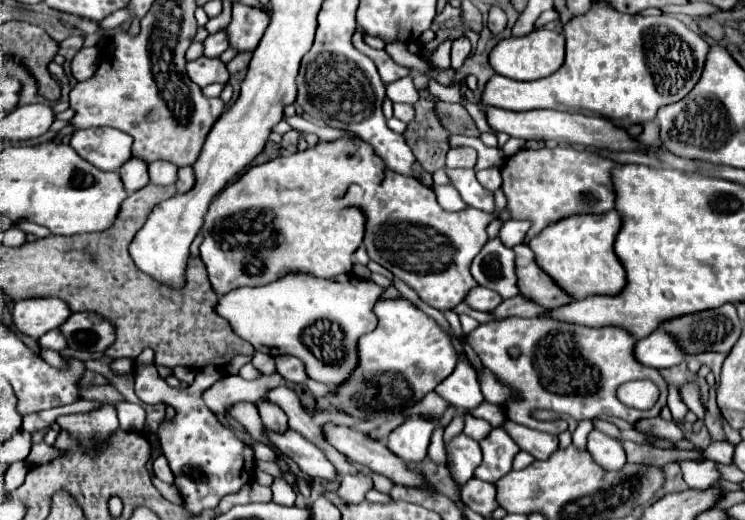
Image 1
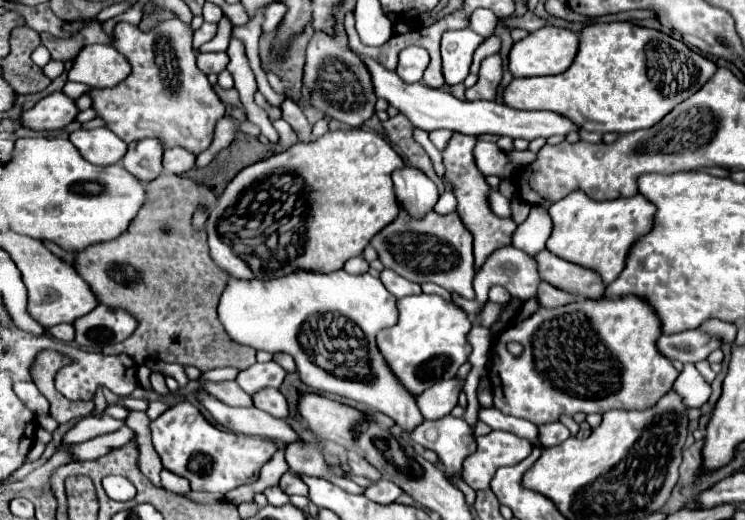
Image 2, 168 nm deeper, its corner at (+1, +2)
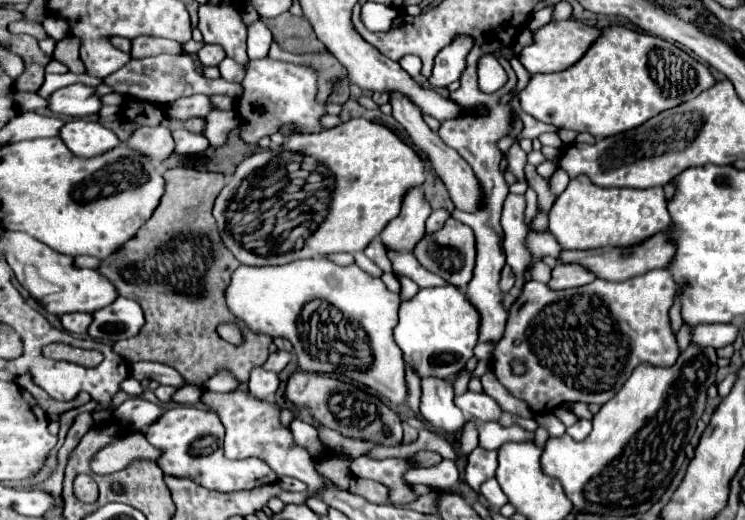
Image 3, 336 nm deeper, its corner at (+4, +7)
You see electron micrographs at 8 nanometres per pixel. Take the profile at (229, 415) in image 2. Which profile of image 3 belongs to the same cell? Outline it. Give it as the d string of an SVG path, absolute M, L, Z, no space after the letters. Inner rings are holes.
M136 362L136 364L130 364L130 376L136 378L136 380L144 380L144 378L158 380L160 384L168 384L168 386L174 386L174 388L186 386L184 378L174 368L168 368L168 366L158 364L158 362Z

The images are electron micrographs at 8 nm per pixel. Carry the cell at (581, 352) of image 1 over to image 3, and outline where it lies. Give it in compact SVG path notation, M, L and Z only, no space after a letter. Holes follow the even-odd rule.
M652 270L652 272L646 272L642 276L636 276L632 280L626 280L626 282L606 282L606 280L594 280L592 284L588 286L582 286L582 288L572 288L572 290L562 290L562 292L554 292L554 290L548 290L544 284L540 282L526 282L524 284L524 290L520 294L520 298L514 302L512 310L510 310L510 316L508 316L508 324L506 324L506 330L504 330L504 336L502 340L496 344L496 352L492 356L492 372L496 374L496 378L500 380L500 384L512 394L516 396L518 400L524 400L528 404L528 408L532 412L552 412L554 408L562 406L564 402L586 402L586 404L604 404L608 402L622 386L624 382L630 378L632 370L640 364L652 364L652 366L660 366L660 368L670 368L678 356L680 356L680 350L678 350L678 344L676 344L676 338L670 330L670 320L668 320L668 310L674 302L674 296L676 296L676 284L670 276L670 272L666 270ZM514 360L520 360L524 366L526 366L526 372L524 374L514 374L512 370L512 362Z

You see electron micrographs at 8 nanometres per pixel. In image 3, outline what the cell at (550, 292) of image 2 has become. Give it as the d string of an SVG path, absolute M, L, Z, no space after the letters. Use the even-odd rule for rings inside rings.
M556 264L552 268L552 278L546 286L552 290L580 288L584 284L590 284L592 280L594 280L594 276L578 264Z

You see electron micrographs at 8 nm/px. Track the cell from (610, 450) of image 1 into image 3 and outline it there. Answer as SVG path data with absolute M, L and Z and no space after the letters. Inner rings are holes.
M578 420L574 426L566 428L566 434L570 434L574 440L584 440L592 430L592 424L590 420Z

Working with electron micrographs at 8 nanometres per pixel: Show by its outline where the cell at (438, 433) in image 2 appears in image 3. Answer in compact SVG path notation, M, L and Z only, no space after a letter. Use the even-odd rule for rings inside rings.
M424 378L422 380L422 404L420 404L422 418L426 420L432 430L440 434L454 434L458 432L466 418L460 408L454 404L454 390L448 380L440 378Z

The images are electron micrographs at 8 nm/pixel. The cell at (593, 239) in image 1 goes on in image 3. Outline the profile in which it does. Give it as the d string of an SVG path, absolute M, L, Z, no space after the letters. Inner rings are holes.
M588 176L572 178L568 188L556 198L550 208L550 234L566 250L588 248L628 248L630 244L642 244L646 238L658 234L670 224L666 210L664 188L600 188L588 180Z

